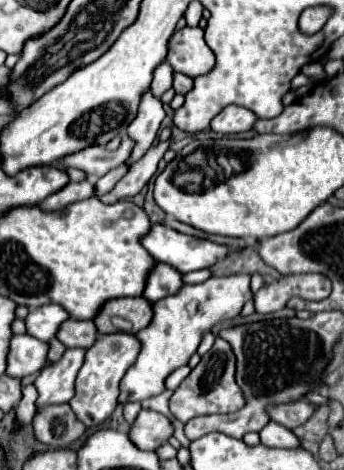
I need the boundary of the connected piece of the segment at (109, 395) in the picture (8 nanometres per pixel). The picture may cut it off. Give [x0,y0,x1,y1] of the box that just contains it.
[70,332,140,428]

